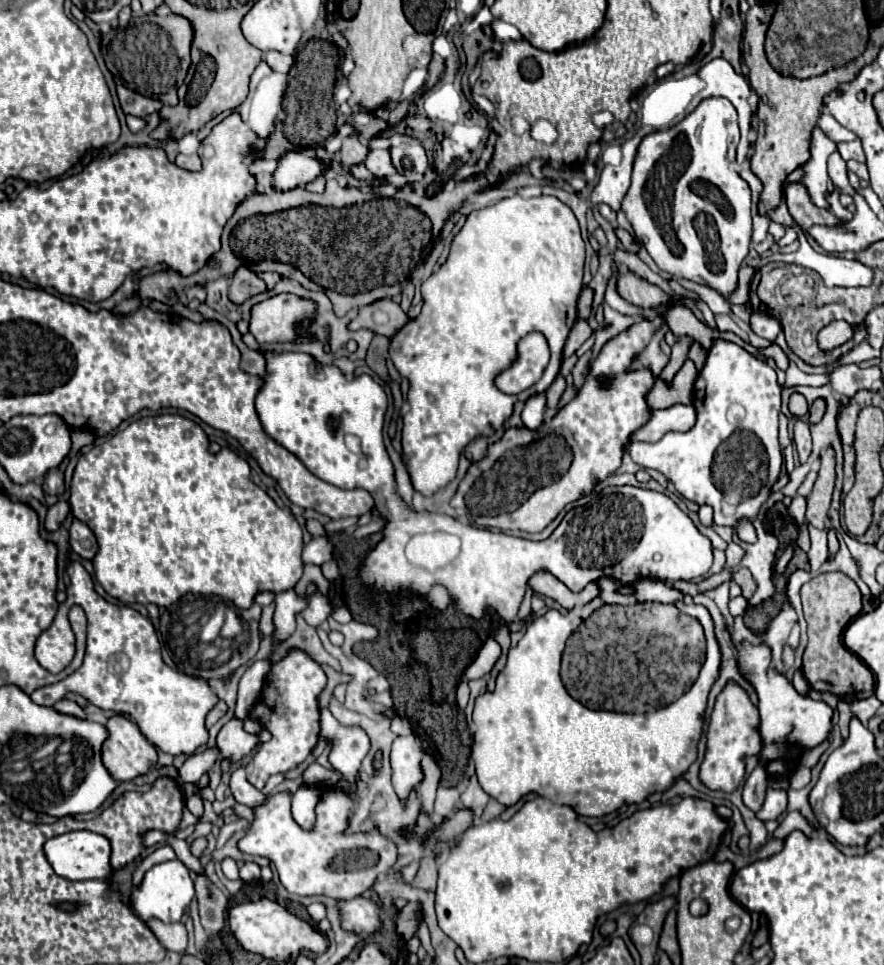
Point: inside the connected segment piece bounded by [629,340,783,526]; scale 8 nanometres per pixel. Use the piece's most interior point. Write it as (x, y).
(739, 456)

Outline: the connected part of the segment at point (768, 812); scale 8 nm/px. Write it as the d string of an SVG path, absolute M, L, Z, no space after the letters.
M769 788L765 806L757 814L757 818L763 820L763 822L777 820L785 812L785 808L787 808L787 792L785 790L773 790L773 788Z

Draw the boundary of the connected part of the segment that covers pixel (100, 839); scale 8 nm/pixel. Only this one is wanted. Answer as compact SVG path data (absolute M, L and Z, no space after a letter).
M75 830L75 832L55 836L45 844L45 854L47 854L47 860L53 866L53 870L67 880L91 880L91 878L109 878L111 876L109 840L95 832Z

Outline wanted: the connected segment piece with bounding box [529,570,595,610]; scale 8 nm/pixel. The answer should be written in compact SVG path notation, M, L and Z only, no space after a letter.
M539 570L535 572L531 578L529 578L529 584L535 592L543 594L543 596L549 596L553 600L557 600L561 606L565 606L567 610L575 608L577 604L587 604L595 594L593 594L593 586L585 588L583 592L575 594L571 592L563 582L559 582L551 572L547 570Z

